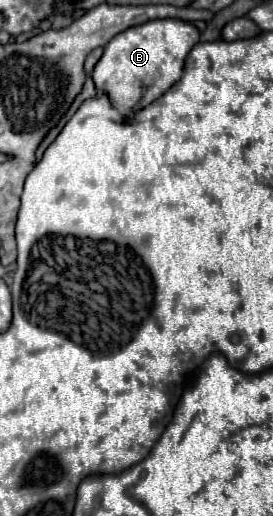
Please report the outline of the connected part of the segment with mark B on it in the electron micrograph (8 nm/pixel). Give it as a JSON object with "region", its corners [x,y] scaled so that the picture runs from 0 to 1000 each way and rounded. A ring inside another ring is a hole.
{"region":[[[575,35],[509,50],[480,50],[414,70],[385,89],[385,101],[333,143],[355,178],[385,178],[436,217],[502,213],[582,190],[663,151],[678,112],[722,81],[722,50],[656,35]]]}

